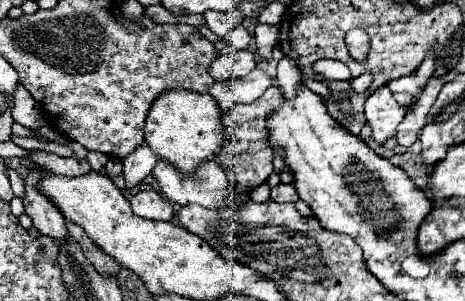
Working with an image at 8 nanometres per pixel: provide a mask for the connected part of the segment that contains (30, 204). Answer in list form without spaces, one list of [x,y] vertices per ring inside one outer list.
[[[33,165],[25,177],[25,213],[33,219],[33,227],[39,229],[39,233],[49,235],[57,241],[67,237],[65,229],[65,217],[59,213],[57,205],[39,191],[39,181],[43,179],[43,169]]]

